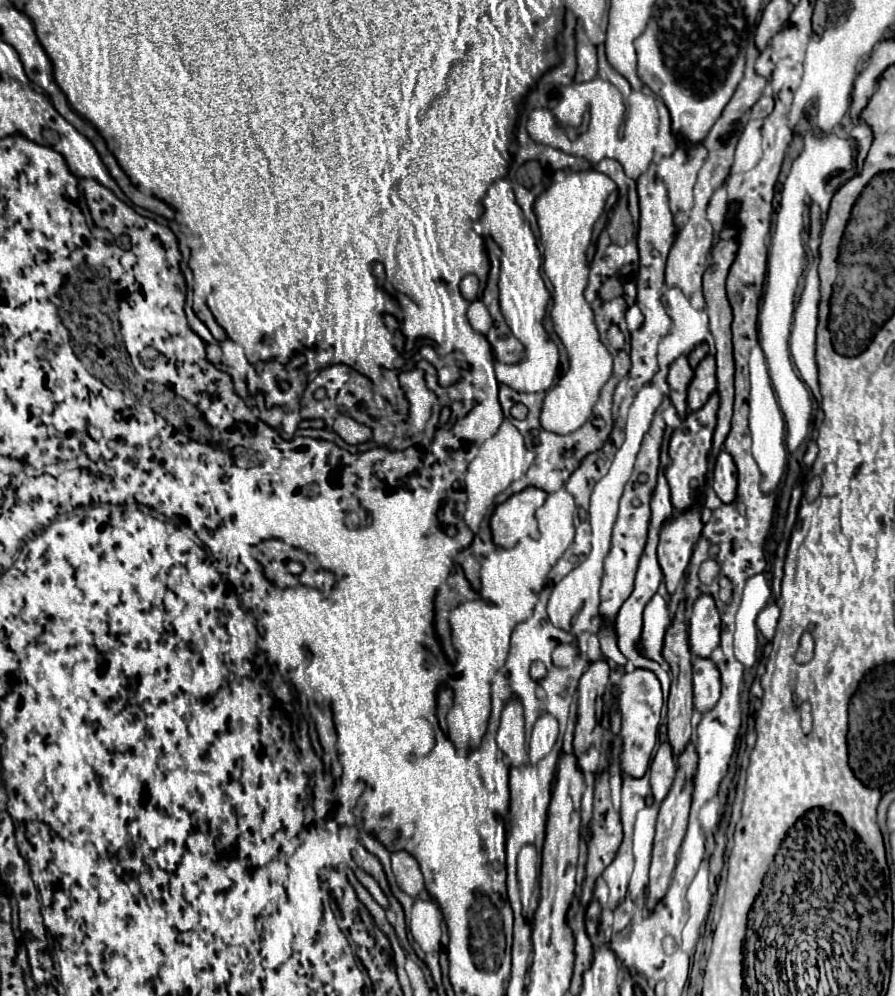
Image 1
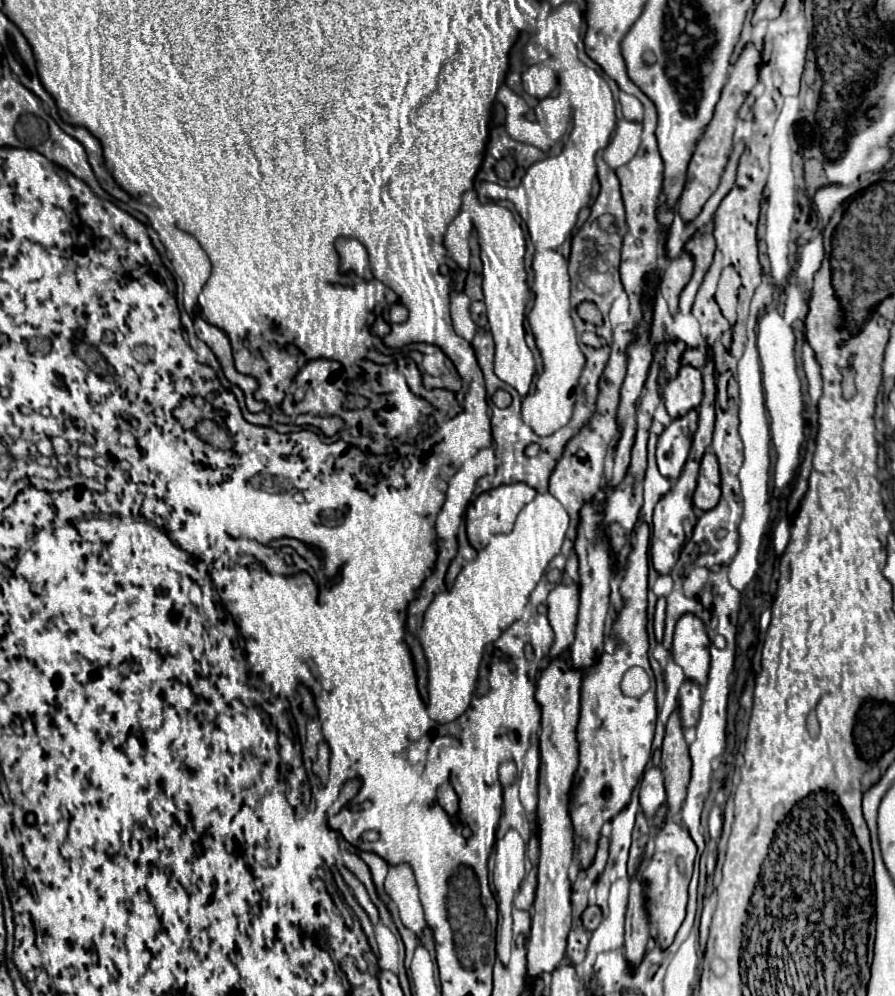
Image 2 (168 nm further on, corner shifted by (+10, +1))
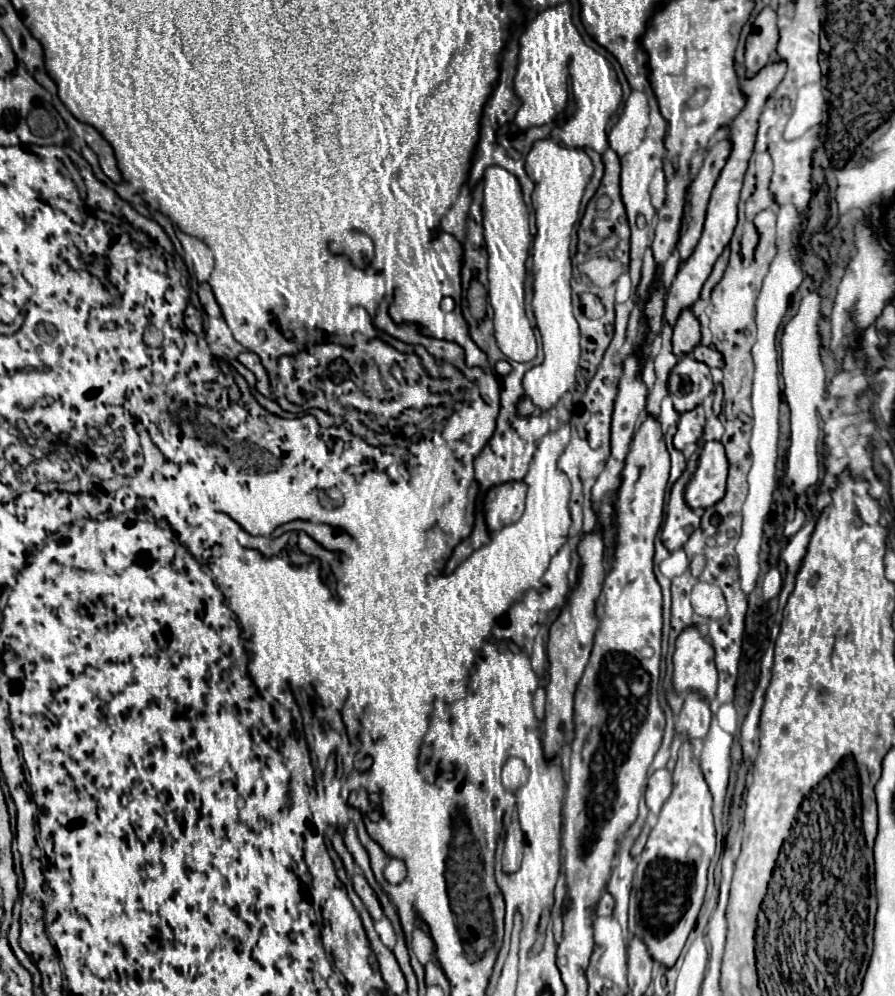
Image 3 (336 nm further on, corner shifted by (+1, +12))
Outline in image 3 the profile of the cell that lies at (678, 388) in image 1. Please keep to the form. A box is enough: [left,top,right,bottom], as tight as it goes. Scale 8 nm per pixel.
[672,308,700,358]

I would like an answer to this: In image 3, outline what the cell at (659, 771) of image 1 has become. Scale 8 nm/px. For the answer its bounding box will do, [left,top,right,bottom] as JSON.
[646,768,672,814]

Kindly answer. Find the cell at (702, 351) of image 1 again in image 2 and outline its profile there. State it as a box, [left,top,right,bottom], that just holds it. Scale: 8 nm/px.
[681,349,705,369]

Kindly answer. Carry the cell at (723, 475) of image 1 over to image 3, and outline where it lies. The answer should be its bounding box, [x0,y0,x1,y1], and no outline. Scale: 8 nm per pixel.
[684,442,728,510]

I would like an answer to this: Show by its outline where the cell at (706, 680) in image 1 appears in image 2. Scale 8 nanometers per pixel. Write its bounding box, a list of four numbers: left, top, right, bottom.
[679,679,701,727]

